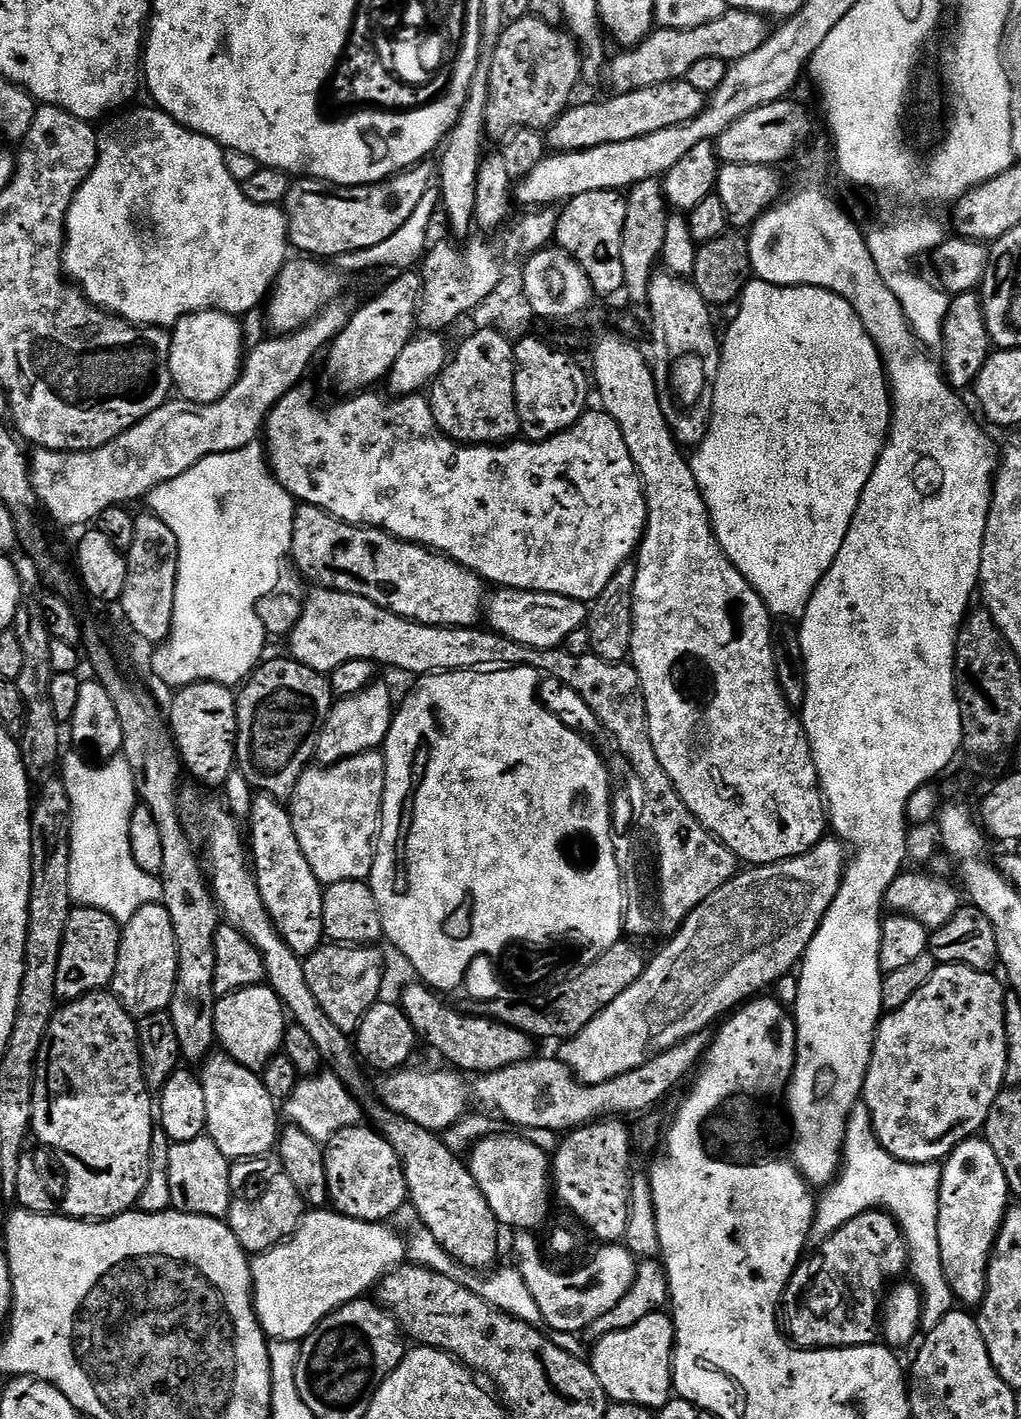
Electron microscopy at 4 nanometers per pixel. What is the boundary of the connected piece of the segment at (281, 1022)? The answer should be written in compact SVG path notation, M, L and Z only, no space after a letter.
M243 988L217 999L214 1026L219 1047L227 1055L234 1057L242 1066L260 1070L281 1051L286 1027L286 1009L273 988Z

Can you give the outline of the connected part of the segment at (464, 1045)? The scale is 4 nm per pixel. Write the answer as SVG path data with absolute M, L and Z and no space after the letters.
M415 982L398 997L398 1003L404 1009L406 1018L410 1018L410 1026L414 1026L417 1037L424 1040L440 1056L449 1060L453 1069L461 1073L483 1074L497 1072L508 1066L522 1064L533 1059L533 1037L522 1030L514 1030L510 1026L490 1020L487 1016L477 1016L459 1012L448 1004L443 1004L441 997L423 982Z

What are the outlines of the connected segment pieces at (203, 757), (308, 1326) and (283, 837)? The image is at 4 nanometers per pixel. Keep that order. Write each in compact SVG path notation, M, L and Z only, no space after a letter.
M198 682L197 684L191 684L185 688L179 689L175 693L176 696L172 700L172 709L167 709L166 720L170 725L170 731L172 734L172 739L176 741L176 751L178 753L178 759L183 766L183 769L188 773L192 774L193 778L197 780L200 784L205 784L208 788L216 788L216 790L223 789L226 781L230 778L230 774L237 767L236 763L236 702L238 699L237 693L233 691L231 687L227 684L215 684L214 682Z
M308 1210L290 1239L283 1240L268 1252L253 1255L250 1260L252 1302L265 1336L272 1340L304 1341L330 1313L371 1293L368 1291L371 1288L373 1291L389 1272L401 1267L406 1260L406 1240L389 1228L383 1223L355 1220L335 1210Z
M256 794L252 797L252 840L250 836L250 863L254 869L256 885L262 894L262 902L278 930L278 934L301 958L314 954L325 943L324 923L322 922L322 902L324 888L319 878L310 870L310 862L306 862L306 854L302 854L302 846L298 846L298 838L294 834L294 822L291 811L284 808L272 796Z

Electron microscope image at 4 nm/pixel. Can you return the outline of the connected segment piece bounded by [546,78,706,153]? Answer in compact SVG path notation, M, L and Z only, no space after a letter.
M687 78L662 82L658 86L646 86L633 92L616 92L609 100L597 104L570 106L547 129L546 140L557 153L581 152L594 146L606 146L614 142L630 142L646 134L658 134L658 130L670 130L670 126L682 126L704 113L705 93L694 90Z

